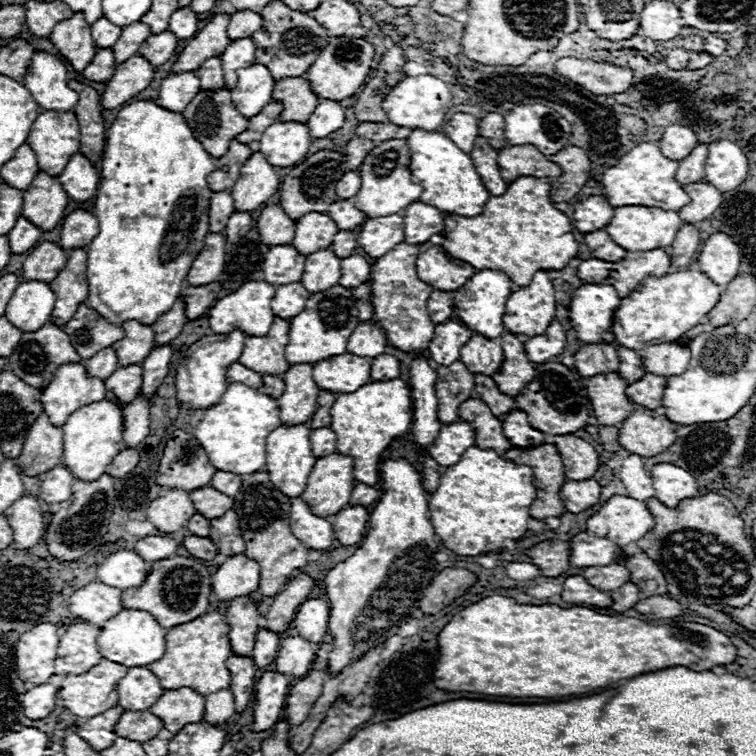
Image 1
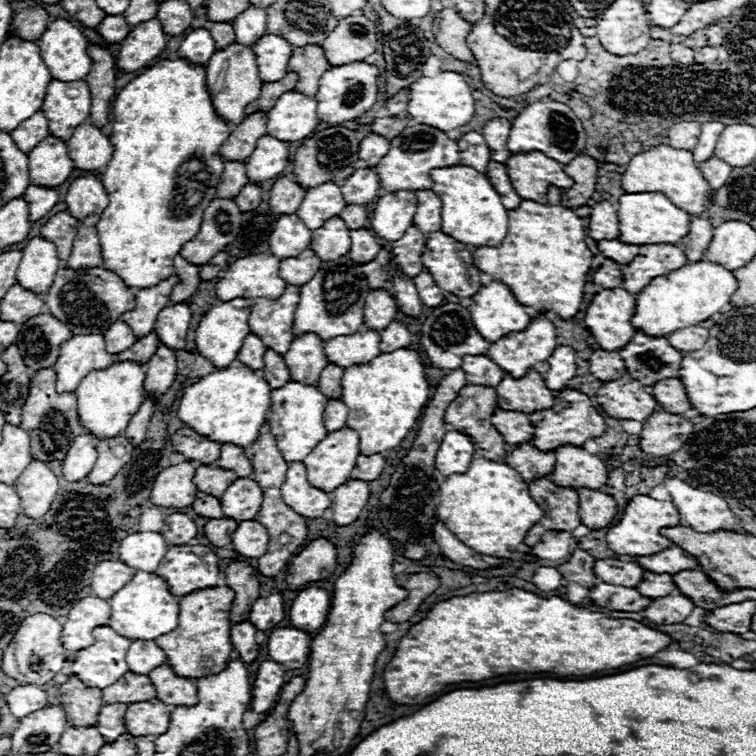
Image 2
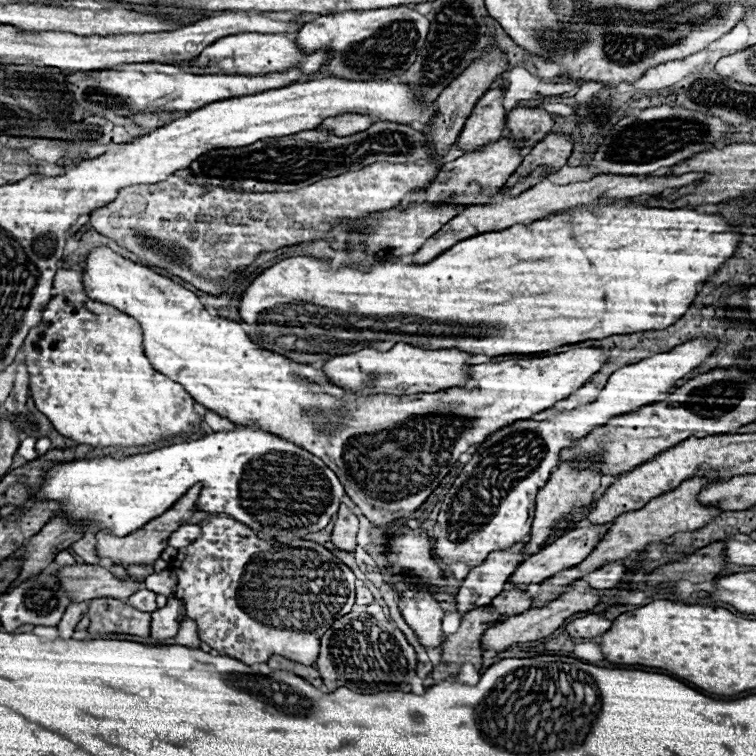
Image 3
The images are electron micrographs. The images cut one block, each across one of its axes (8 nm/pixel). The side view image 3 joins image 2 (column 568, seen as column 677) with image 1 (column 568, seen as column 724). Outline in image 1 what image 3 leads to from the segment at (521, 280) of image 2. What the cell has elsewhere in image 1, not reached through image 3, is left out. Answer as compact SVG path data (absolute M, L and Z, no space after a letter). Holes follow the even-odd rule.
M520 176L518 180L510 182L506 192L502 196L490 196L488 204L484 206L484 212L480 216L456 216L456 214L444 214L444 250L452 258L460 258L474 268L496 268L504 272L514 284L526 286L534 272L538 270L560 270L566 266L568 260L572 260L578 254L578 242L572 234L570 220L554 208L550 202L550 184L546 178L532 178L532 176Z

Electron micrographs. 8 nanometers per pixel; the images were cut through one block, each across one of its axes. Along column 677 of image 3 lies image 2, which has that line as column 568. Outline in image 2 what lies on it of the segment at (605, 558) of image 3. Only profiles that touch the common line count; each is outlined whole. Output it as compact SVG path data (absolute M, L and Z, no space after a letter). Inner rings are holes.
M540 478L530 484L530 492L536 504L544 508L544 520L540 520L540 524L536 524L528 532L524 540L526 546L532 548L542 540L540 526L544 528L544 532L552 532L552 530L572 532L582 524L580 512L578 512L578 492L576 490L556 486L554 482L550 482L550 478Z

